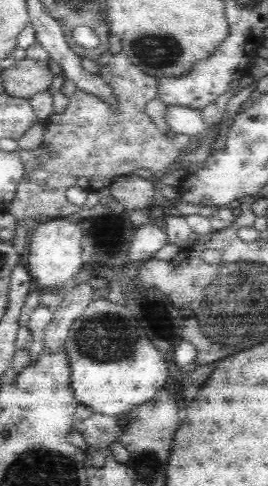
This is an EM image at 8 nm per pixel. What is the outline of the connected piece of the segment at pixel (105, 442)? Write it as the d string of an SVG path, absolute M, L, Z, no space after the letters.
M94 413L83 421L75 420L73 428L82 434L87 447L96 450L110 448L124 431L124 425L117 417Z

